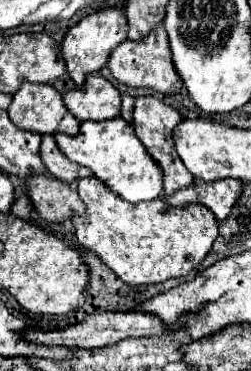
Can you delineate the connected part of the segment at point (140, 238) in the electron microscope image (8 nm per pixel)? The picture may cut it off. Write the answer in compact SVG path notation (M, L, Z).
M97 177L79 179L75 187L87 205L83 215L71 219L77 241L81 247L93 251L131 287L185 277L205 259L219 235L219 221L205 205L173 207L165 205L163 199L129 203L115 197Z

